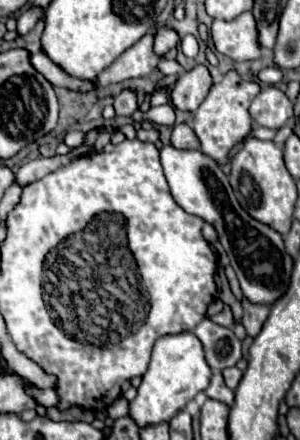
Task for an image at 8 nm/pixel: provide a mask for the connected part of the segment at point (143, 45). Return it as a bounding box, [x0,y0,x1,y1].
[96,36,158,86]

